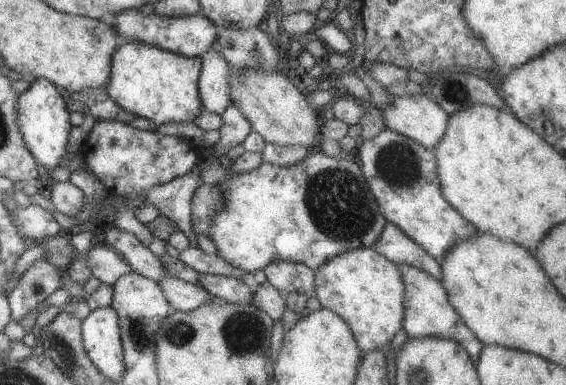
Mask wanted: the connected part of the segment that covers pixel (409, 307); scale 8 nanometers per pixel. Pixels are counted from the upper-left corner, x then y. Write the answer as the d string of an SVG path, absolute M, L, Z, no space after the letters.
M396 263L395 265L400 273L401 283L404 285L404 316L401 320L401 327L404 328L407 336L410 338L444 337L455 340L460 343L470 360L475 363L483 344L468 330L460 316L454 312L442 285L426 271L406 263Z

